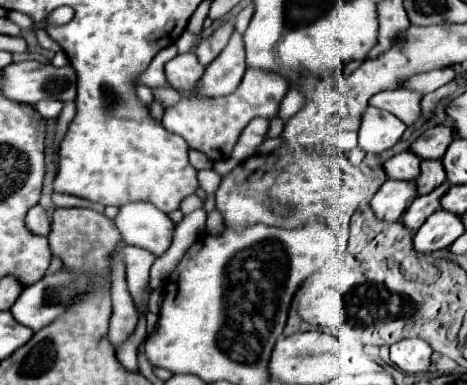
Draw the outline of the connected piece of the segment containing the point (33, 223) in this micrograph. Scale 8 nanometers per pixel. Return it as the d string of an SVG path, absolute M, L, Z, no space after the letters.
M35 205L29 213L27 213L27 227L37 233L37 235L49 235L51 231L51 221L47 217L47 211L41 205Z

